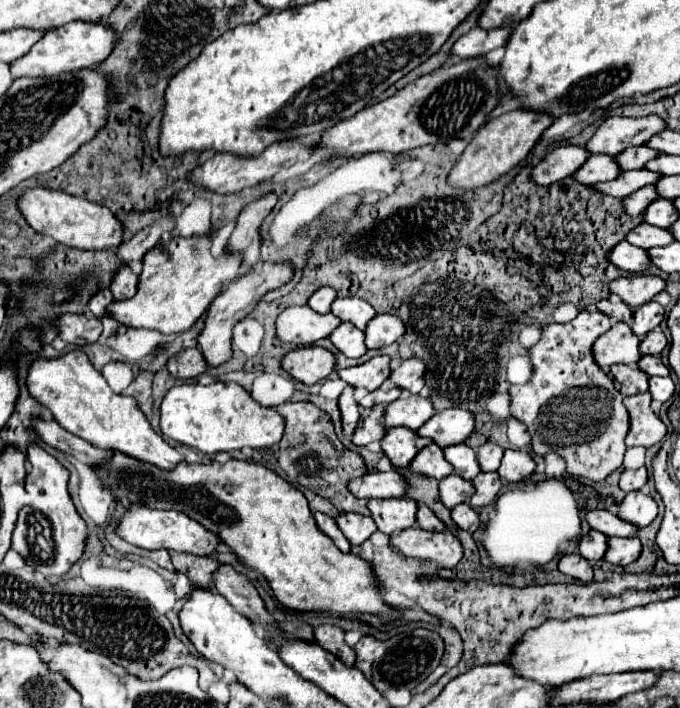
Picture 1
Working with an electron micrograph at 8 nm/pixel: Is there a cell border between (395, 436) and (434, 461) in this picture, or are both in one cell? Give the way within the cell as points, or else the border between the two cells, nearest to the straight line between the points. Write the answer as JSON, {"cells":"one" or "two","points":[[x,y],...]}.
{"cells":"two","points":[[409,467],[412,459],[433,442]]}

